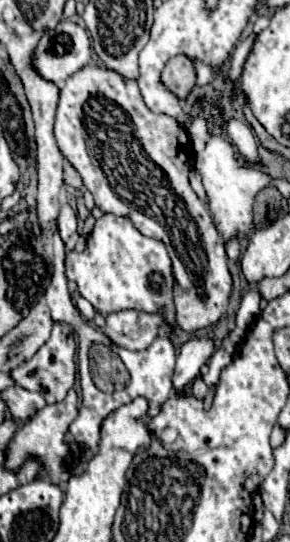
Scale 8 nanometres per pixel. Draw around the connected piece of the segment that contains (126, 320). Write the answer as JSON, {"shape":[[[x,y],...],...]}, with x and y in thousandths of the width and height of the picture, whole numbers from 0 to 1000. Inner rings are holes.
{"shape":[[[417,572],[369,583],[362,616],[390,627],[390,635],[438,646],[500,646],[541,624],[555,601],[569,601],[569,583],[555,576],[507,579],[472,572]]]}

